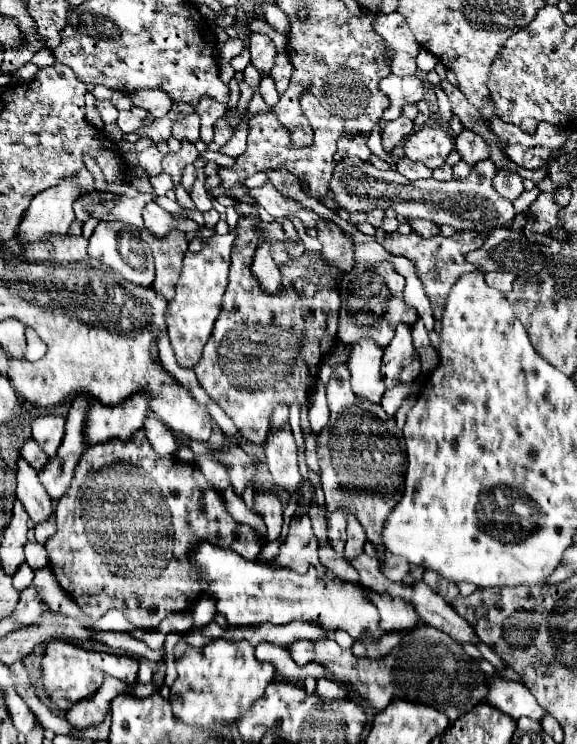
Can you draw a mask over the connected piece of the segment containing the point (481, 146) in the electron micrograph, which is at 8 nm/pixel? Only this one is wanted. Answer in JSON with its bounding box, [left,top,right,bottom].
[455,129,491,163]

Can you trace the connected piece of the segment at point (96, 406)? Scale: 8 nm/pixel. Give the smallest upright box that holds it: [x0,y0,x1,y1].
[85,391,151,443]

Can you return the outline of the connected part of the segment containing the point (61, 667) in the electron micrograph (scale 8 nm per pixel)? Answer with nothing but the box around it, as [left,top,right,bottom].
[41,641,137,711]

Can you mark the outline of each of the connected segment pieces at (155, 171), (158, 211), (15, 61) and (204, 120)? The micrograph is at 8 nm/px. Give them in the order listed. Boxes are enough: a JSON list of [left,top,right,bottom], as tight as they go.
[[139,145,163,175],[143,203,175,237],[1,41,41,73],[195,97,227,143]]

